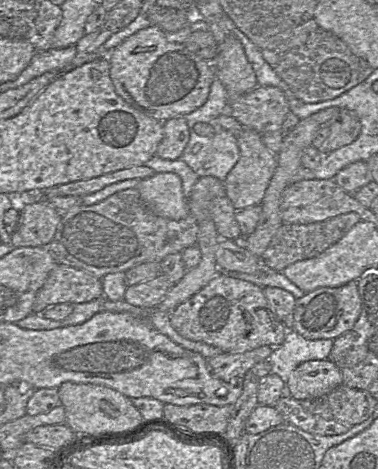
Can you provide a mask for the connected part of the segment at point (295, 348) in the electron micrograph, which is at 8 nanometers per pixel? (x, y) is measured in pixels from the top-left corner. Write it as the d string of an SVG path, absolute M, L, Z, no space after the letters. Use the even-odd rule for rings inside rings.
M288 330L284 342L273 348L268 360L271 373L283 381L281 397L290 398L288 378L301 363L311 360L326 360L333 346L332 339L308 340L294 330Z

